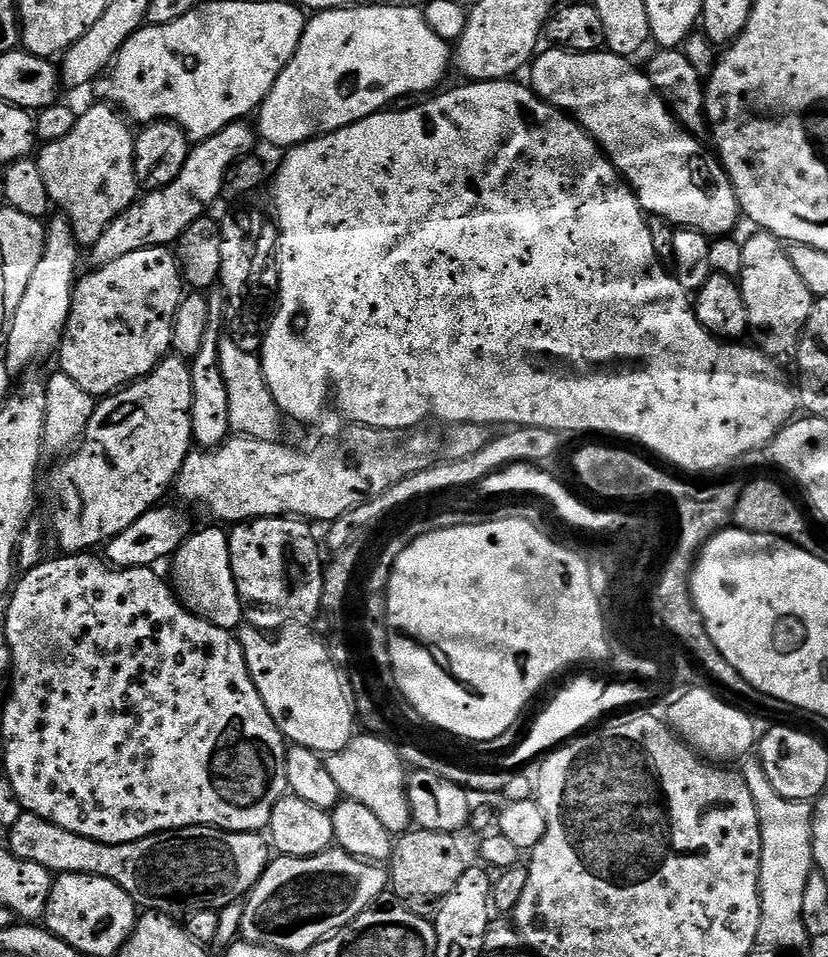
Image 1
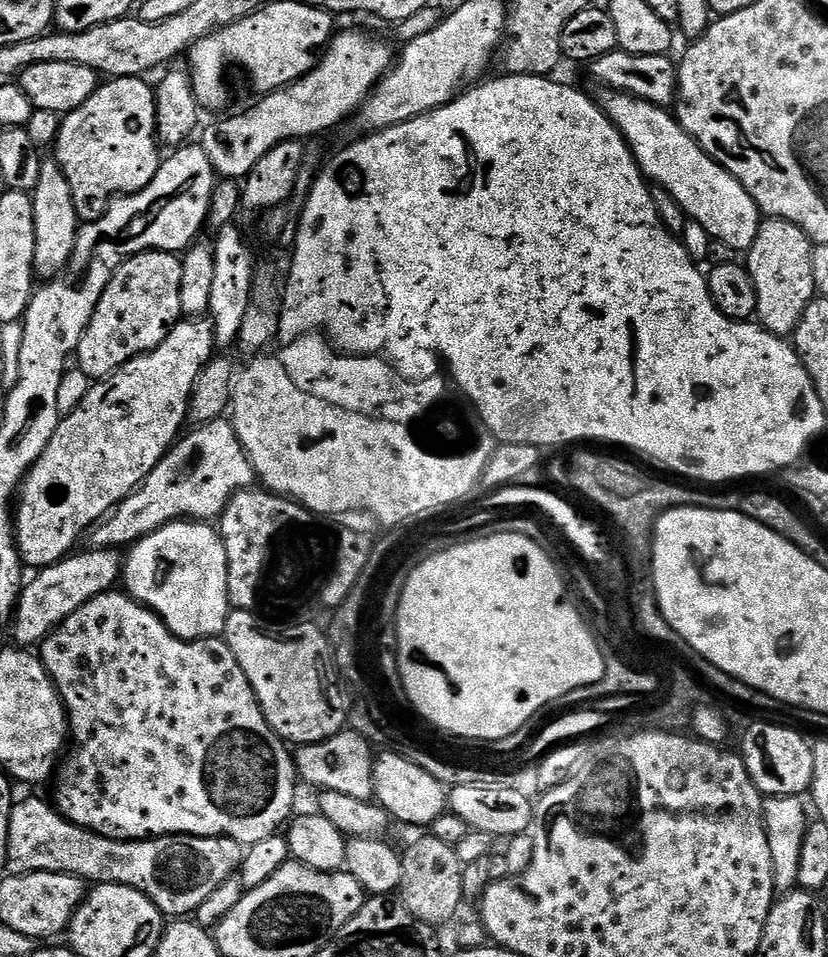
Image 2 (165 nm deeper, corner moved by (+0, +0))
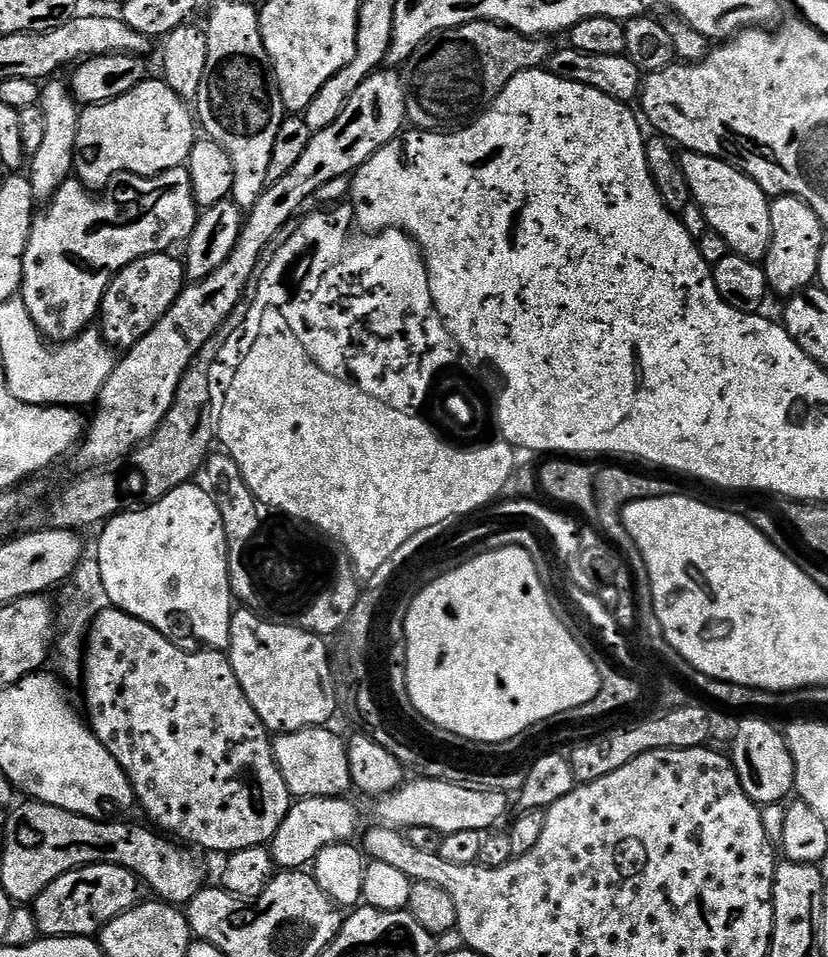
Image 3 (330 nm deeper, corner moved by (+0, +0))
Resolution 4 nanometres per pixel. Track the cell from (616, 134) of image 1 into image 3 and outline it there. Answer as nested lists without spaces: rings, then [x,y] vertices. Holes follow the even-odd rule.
[[[687,150],[681,151],[679,157],[682,170],[686,174],[686,182],[692,191],[692,199],[702,210],[702,214],[706,214],[709,229],[718,233],[722,238],[726,238],[729,253],[747,260],[763,261],[764,255],[770,250],[770,234],[772,233],[770,230],[770,197],[744,172],[740,172],[734,166],[718,158]]]

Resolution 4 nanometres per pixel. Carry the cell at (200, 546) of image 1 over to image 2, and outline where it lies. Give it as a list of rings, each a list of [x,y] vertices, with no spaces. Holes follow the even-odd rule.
[[[176,520],[154,530],[154,534],[127,549],[122,588],[133,600],[156,613],[175,636],[183,640],[219,637],[230,611],[228,559],[219,531],[211,523],[194,520]]]

